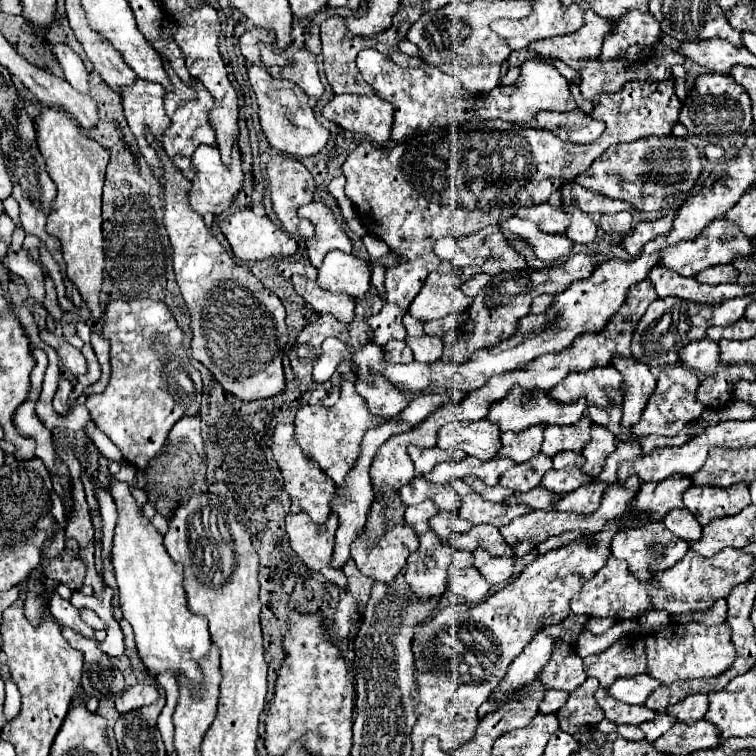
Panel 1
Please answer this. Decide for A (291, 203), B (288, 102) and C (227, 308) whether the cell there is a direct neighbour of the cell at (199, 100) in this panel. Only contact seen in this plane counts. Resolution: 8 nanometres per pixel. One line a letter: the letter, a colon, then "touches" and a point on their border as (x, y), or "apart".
A: apart
B: apart
C: touches (172, 161)

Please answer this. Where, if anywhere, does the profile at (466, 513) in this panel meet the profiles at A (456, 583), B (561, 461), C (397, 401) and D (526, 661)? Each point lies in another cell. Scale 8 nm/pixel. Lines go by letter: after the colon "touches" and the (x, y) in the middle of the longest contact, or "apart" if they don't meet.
A: apart
B: apart
C: apart
D: apart

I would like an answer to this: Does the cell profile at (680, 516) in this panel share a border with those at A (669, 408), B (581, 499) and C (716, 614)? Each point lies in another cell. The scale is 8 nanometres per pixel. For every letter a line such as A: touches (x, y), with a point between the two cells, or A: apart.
A: apart
B: apart
C: apart

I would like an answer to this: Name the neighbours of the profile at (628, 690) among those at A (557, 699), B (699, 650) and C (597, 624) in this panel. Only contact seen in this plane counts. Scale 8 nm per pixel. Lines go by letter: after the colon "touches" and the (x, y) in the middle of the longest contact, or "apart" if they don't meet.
A: apart
B: touches (653, 677)
C: apart

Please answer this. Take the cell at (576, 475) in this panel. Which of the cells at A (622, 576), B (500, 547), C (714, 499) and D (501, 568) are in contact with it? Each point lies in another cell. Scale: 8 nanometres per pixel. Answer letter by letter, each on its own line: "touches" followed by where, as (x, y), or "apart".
A: apart
B: apart
C: apart
D: apart

